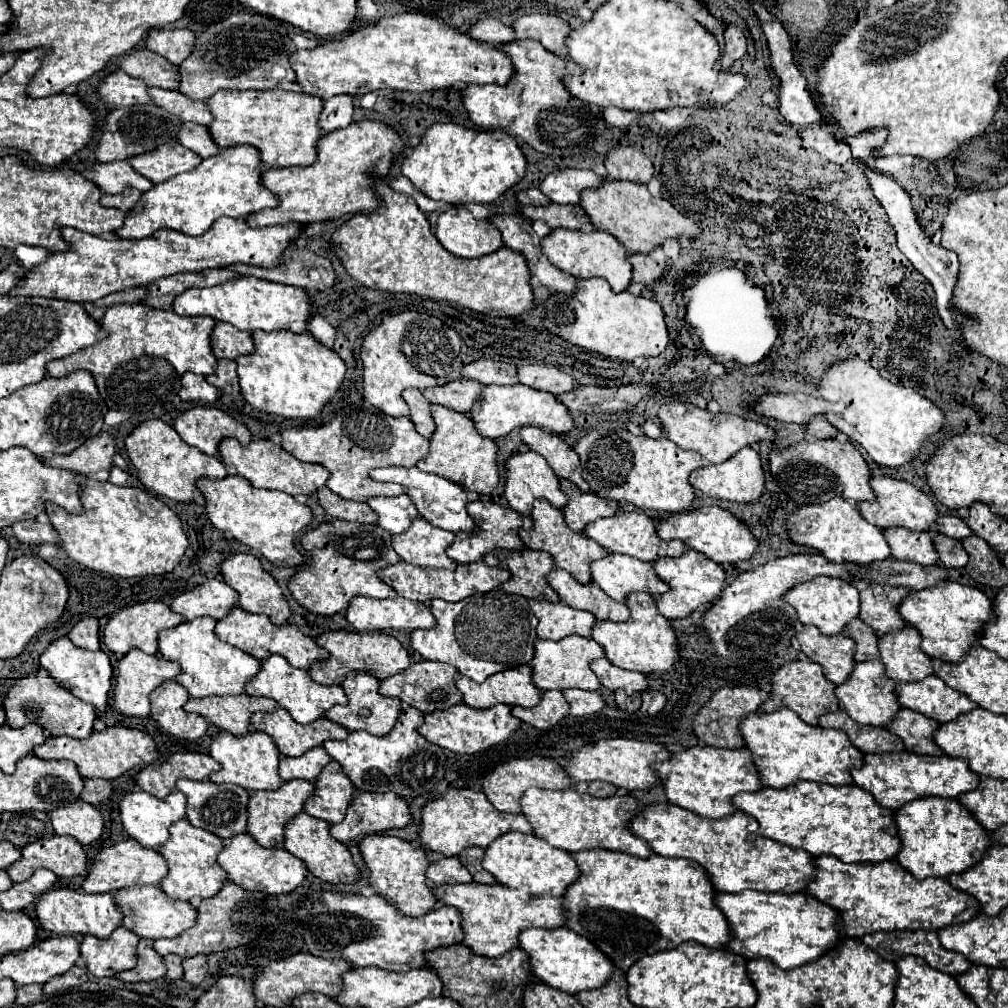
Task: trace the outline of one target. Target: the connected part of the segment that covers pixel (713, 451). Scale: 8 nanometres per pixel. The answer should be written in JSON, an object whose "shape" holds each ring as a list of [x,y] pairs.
{"shape":[[[666,403],[658,411],[658,419],[666,439],[674,441],[682,449],[700,453],[708,463],[728,461],[734,453],[738,453],[738,449],[746,445],[756,447],[760,441],[772,441],[776,437],[776,433],[764,423],[742,419],[730,413],[710,413],[708,409],[700,409],[692,403]]]}

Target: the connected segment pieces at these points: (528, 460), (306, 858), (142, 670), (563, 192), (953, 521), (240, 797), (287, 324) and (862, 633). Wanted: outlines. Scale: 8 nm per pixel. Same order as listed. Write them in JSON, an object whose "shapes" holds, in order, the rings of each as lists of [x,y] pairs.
{"shapes":[[[[524,451],[524,453],[514,453],[504,461],[506,467],[506,487],[504,487],[504,497],[508,505],[522,515],[530,515],[530,503],[534,499],[546,499],[552,507],[560,509],[566,503],[566,495],[558,487],[558,477],[550,473],[550,465],[546,465],[544,457],[538,457],[534,451]]],[[[298,813],[294,815],[286,825],[284,825],[284,847],[286,851],[290,851],[294,857],[298,857],[300,861],[304,861],[306,869],[326,881],[326,883],[332,883],[332,885],[338,885],[338,883],[354,883],[358,879],[358,869],[352,861],[352,855],[348,851],[348,847],[340,841],[336,841],[334,837],[330,837],[328,833],[330,825],[322,819],[316,819],[316,817],[310,817],[308,813]]],[[[130,651],[126,653],[120,661],[118,661],[118,673],[116,673],[116,687],[114,687],[114,703],[112,707],[128,717],[146,717],[150,711],[150,701],[148,695],[152,689],[156,689],[156,685],[172,679],[178,675],[178,665],[174,665],[174,661],[166,661],[154,655],[146,655],[142,651]]],[[[556,169],[548,177],[538,183],[538,189],[552,201],[552,203],[578,203],[582,189],[598,187],[604,179],[596,177],[592,171],[584,169]]],[[[938,517],[938,521],[930,527],[932,533],[942,533],[942,535],[948,535],[952,539],[964,539],[970,533],[970,529],[966,529],[964,521],[960,517]]],[[[180,779],[176,781],[176,789],[182,791],[188,799],[186,817],[194,827],[206,829],[222,839],[230,839],[246,829],[246,797],[248,791],[238,785],[216,785],[212,781],[192,781]]],[[[236,277],[216,287],[186,289],[172,301],[172,311],[184,317],[208,315],[214,321],[226,321],[248,333],[256,329],[262,329],[266,333],[280,331],[280,329],[302,333],[306,331],[306,321],[314,309],[304,289],[294,289],[294,287],[286,287],[286,285],[278,285],[254,277]]],[[[854,619],[846,625],[846,635],[854,639],[854,661],[866,661],[866,659],[878,659],[878,637],[876,633],[862,621]]]]}

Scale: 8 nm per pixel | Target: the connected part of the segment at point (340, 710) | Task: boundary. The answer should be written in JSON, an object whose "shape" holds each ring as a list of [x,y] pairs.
{"shape":[[[348,673],[346,679],[342,681],[342,689],[348,697],[348,705],[344,705],[344,707],[334,705],[330,711],[324,713],[326,719],[346,727],[348,731],[362,729],[372,735],[386,735],[394,727],[402,705],[396,697],[384,697],[378,693],[378,679],[376,677],[372,677],[370,673]]]}

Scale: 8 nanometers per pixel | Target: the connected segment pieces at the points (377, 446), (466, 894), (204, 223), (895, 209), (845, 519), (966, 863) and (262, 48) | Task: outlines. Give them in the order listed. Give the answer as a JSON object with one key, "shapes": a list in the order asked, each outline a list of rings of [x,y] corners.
{"shapes":[[[[346,381],[344,387],[338,389],[338,395],[330,399],[324,409],[332,411],[330,421],[318,427],[282,429],[280,445],[284,451],[288,451],[300,461],[318,463],[326,467],[330,471],[326,487],[338,497],[352,501],[368,501],[376,495],[402,495],[402,485],[376,483],[368,477],[368,471],[390,465],[416,465],[418,459],[426,457],[428,439],[424,439],[414,429],[414,425],[410,425],[408,417],[388,417],[382,411],[374,411],[374,407],[366,401],[356,403],[356,383],[360,381]]],[[[466,883],[466,885],[438,885],[434,887],[436,901],[442,901],[448,907],[454,907],[462,915],[462,931],[466,945],[474,955],[486,957],[500,957],[510,949],[518,947],[518,933],[526,927],[562,927],[564,925],[564,909],[562,899],[558,897],[530,897],[524,891],[512,891],[504,885],[480,885],[480,883]]],[[[250,145],[220,149],[210,159],[202,159],[196,169],[176,175],[170,181],[158,183],[150,191],[142,193],[136,207],[126,213],[124,225],[116,231],[116,235],[120,239],[144,239],[164,227],[188,235],[202,235],[222,215],[246,219],[260,209],[274,207],[278,205],[278,199],[260,185],[260,165],[258,153],[254,153]]],[[[864,167],[864,173],[868,175],[868,181],[872,185],[872,191],[874,191],[876,199],[880,201],[880,205],[886,209],[886,213],[890,217],[890,225],[894,227],[896,237],[898,237],[898,249],[910,259],[914,269],[918,269],[918,273],[924,275],[932,283],[934,293],[936,293],[938,315],[942,317],[942,321],[948,327],[948,331],[952,333],[952,337],[960,337],[960,327],[954,325],[954,317],[952,317],[952,309],[950,309],[950,297],[952,297],[954,281],[956,281],[956,273],[958,273],[958,257],[954,253],[950,253],[948,249],[942,249],[940,245],[934,245],[932,239],[920,229],[916,213],[912,211],[910,195],[892,177],[880,175],[870,167]]],[[[832,497],[826,503],[810,503],[794,509],[786,515],[786,533],[788,539],[796,545],[804,545],[816,549],[832,563],[858,563],[866,565],[870,561],[880,559],[856,559],[856,557],[890,557],[890,547],[886,545],[882,531],[870,525],[854,503],[848,503],[842,497]]],[[[914,799],[894,813],[894,823],[902,843],[896,861],[918,879],[964,873],[974,867],[982,859],[982,853],[990,847],[988,833],[978,827],[978,821],[964,807],[960,807],[956,799]]],[[[234,13],[228,19],[210,25],[196,37],[190,57],[178,65],[180,87],[188,99],[208,99],[220,89],[248,91],[274,89],[278,81],[294,81],[288,57],[296,51],[286,25],[258,13]]]]}

